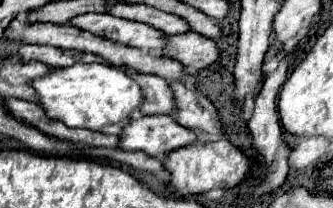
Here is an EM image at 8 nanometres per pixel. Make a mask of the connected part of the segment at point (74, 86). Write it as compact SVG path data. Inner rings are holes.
M74 64L70 68L52 70L48 76L32 82L38 94L38 104L46 110L50 118L62 120L72 128L88 128L102 130L106 124L124 122L130 118L134 110L138 110L144 102L142 88L136 80L132 80L124 70L110 64Z

